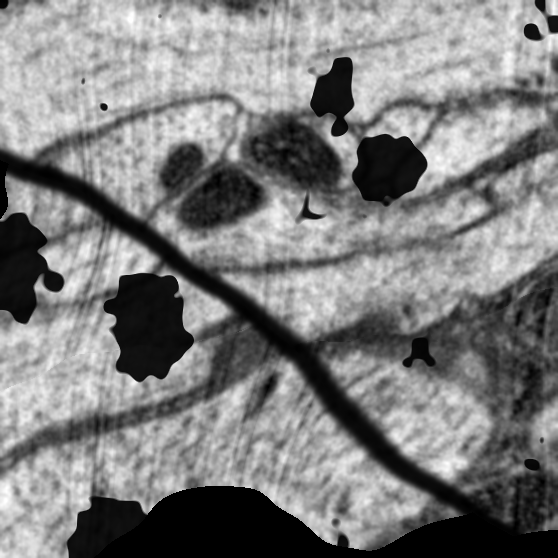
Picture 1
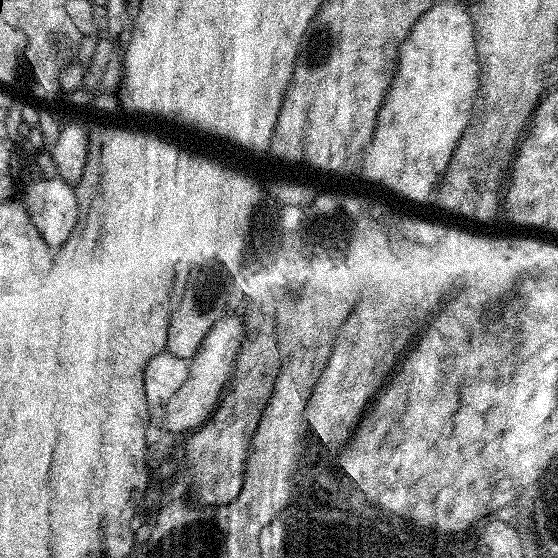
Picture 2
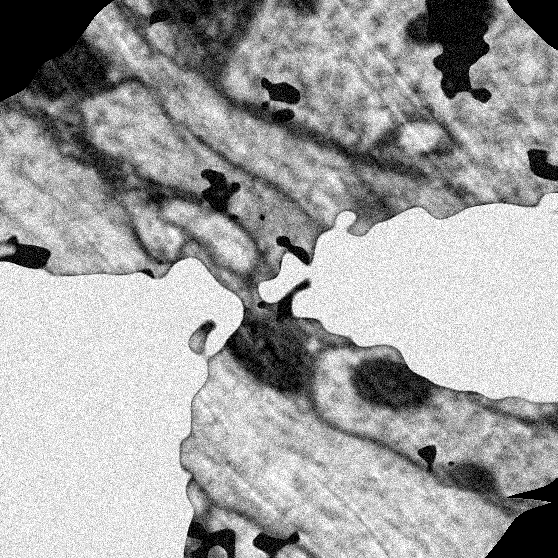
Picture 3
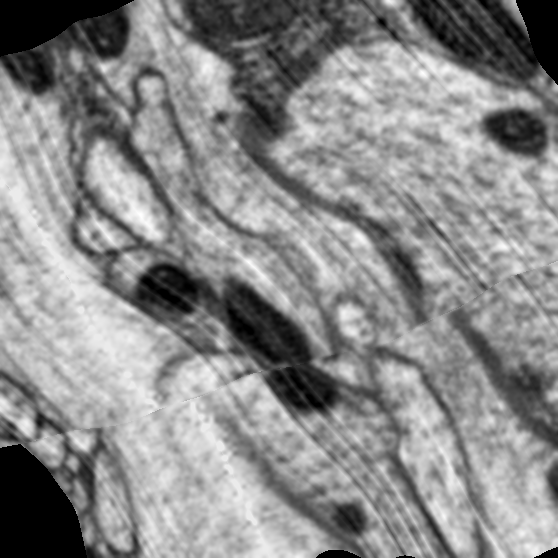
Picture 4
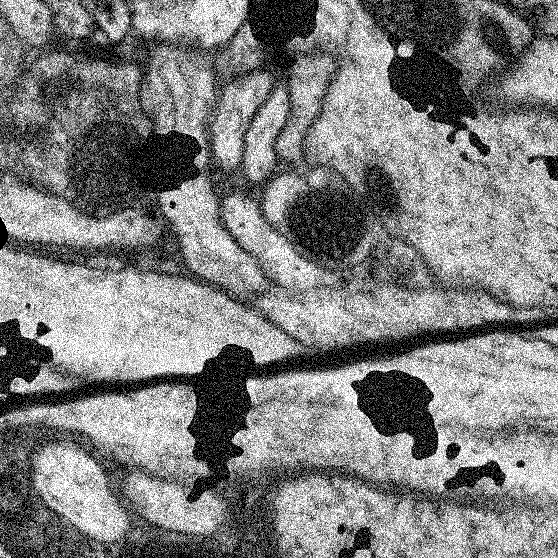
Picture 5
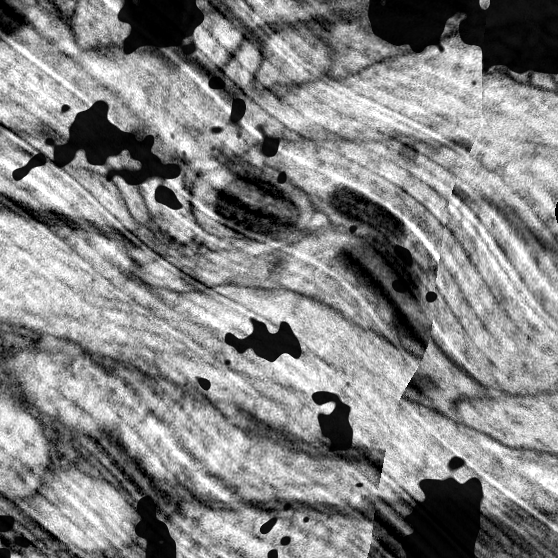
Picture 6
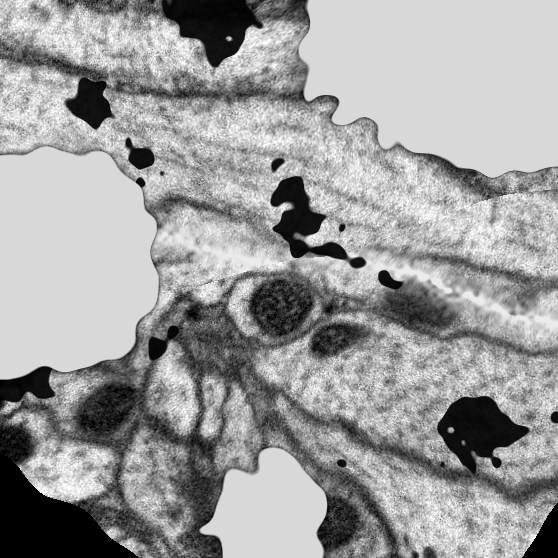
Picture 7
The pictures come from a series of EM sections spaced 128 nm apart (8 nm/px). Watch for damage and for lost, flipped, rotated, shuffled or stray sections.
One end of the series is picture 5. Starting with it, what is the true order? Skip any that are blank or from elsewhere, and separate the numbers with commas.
5, 7, 6, 1, 4, 2, 3

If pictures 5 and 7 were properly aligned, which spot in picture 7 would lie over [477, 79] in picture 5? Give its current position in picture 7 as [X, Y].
[385, 494]

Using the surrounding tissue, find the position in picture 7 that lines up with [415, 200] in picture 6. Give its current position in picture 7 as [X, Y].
[397, 370]

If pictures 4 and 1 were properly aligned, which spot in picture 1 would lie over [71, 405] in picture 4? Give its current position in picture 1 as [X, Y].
[244, 17]

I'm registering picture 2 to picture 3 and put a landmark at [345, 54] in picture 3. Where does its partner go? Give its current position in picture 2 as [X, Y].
[468, 435]

